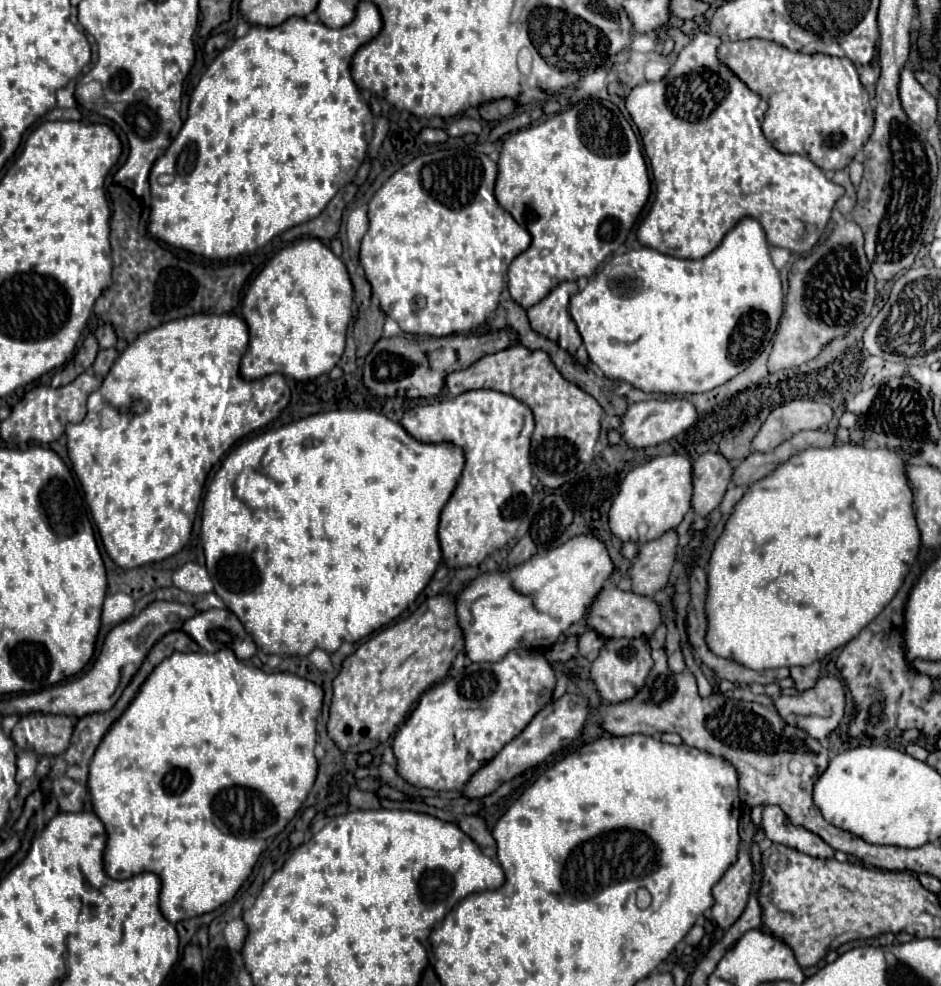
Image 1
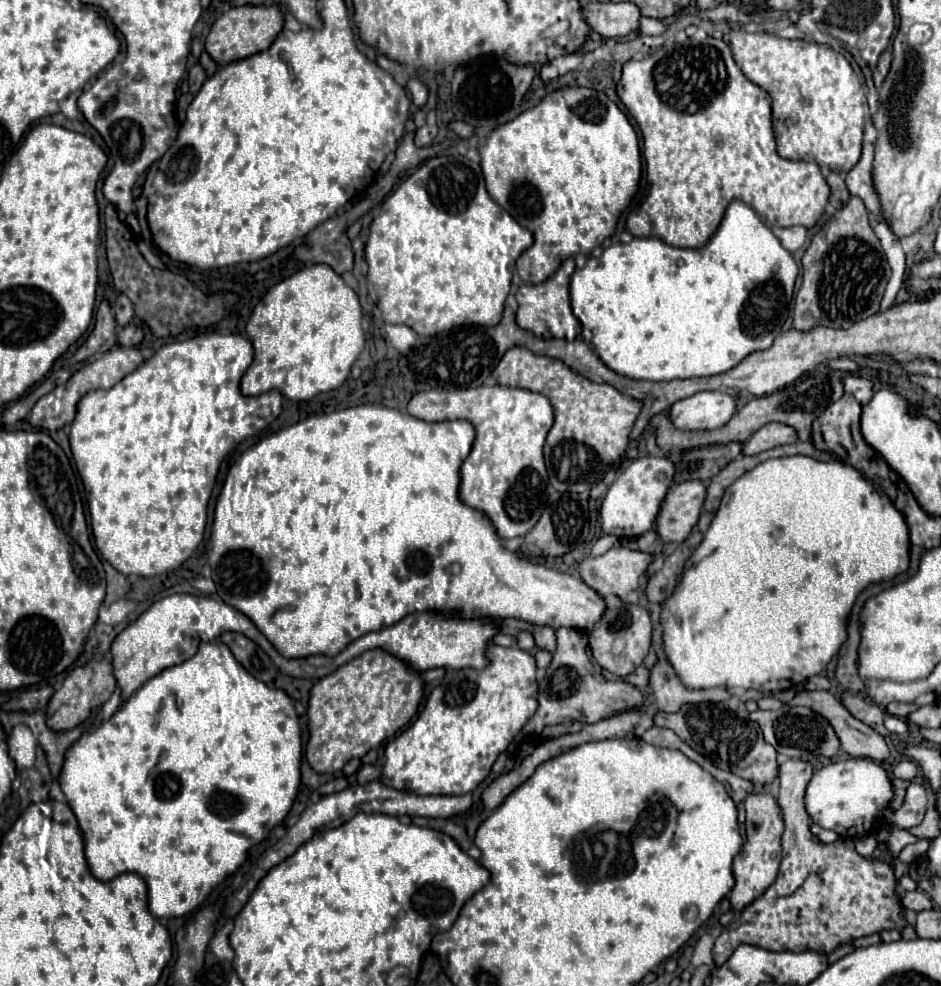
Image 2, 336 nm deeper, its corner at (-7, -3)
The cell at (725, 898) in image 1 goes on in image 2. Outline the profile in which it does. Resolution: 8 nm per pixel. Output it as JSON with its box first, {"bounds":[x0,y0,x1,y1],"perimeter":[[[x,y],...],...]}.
{"bounds":[729,793,783,911],"perimeter":[[[767,793],[749,795],[745,799],[747,809],[747,821],[745,821],[745,847],[743,851],[733,859],[733,875],[735,875],[735,887],[729,893],[731,909],[743,911],[747,905],[751,905],[757,897],[761,897],[767,887],[777,879],[779,863],[781,863],[781,833],[783,833],[783,819],[781,811],[775,803],[775,799]]]}

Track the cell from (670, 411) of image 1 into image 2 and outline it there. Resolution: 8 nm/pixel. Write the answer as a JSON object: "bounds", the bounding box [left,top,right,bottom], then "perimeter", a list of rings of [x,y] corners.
{"bounds":[669,391,737,431],"perimeter":[[[699,391],[671,405],[669,419],[681,431],[717,429],[737,411],[735,399],[723,391]]]}

